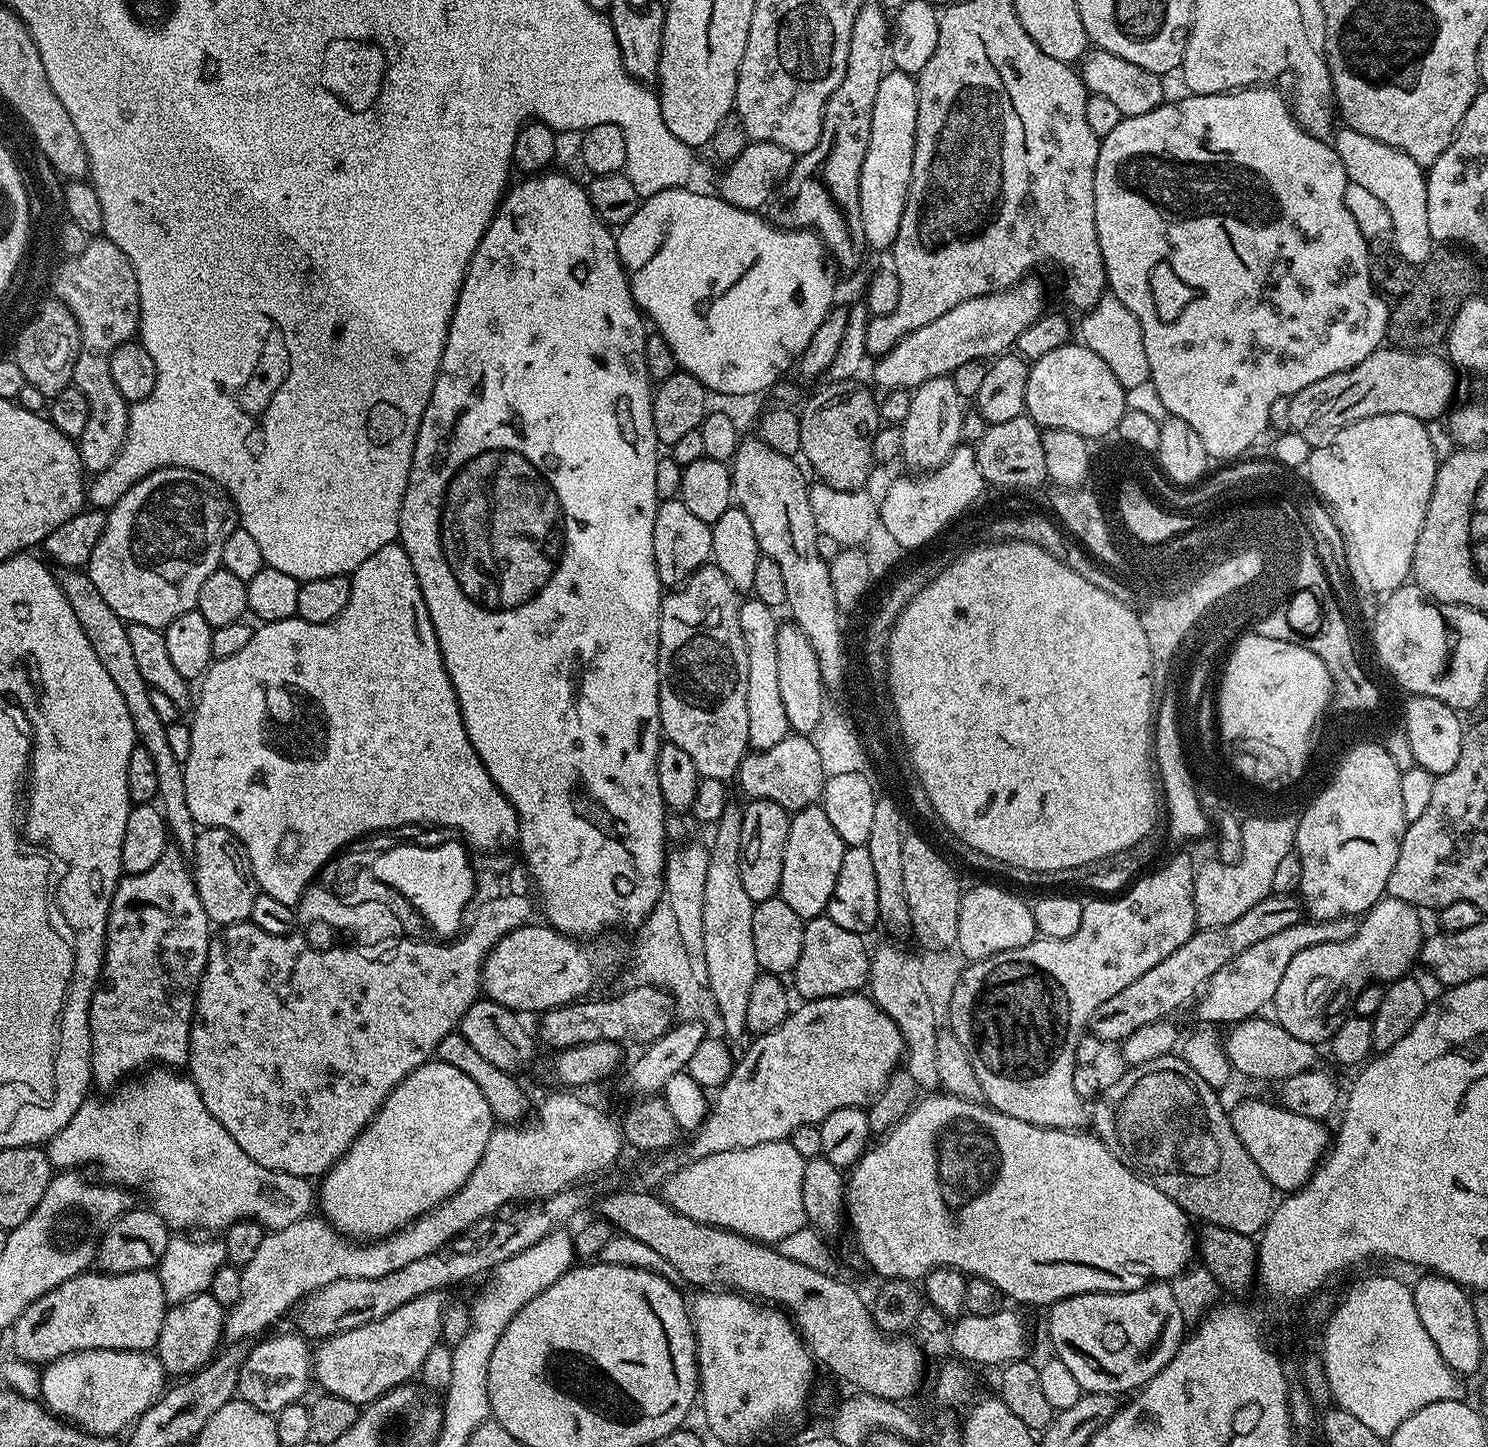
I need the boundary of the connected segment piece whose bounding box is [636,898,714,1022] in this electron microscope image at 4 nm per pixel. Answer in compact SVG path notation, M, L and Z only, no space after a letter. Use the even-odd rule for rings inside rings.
M662 898L655 904L654 910L641 923L640 936L638 938L637 979L644 984L652 985L669 992L674 999L677 1017L681 1021L703 1020L709 1021L713 1017L712 995L707 987L695 981L691 966L689 966L688 950L682 941L677 917L667 899Z

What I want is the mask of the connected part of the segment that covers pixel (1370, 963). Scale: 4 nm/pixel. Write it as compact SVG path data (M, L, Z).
M1382 898L1369 912L1364 913L1350 939L1342 942L1322 942L1318 946L1310 946L1294 954L1290 966L1286 966L1286 974L1282 974L1282 982L1278 982L1274 1001L1276 1023L1281 1024L1290 1034L1294 1034L1294 1038L1302 1038L1302 1042L1320 1046L1323 1045L1323 1040L1324 1043L1331 1041L1340 1023L1346 1019L1346 1013L1351 1009L1356 995L1366 985L1399 980L1411 969L1408 967L1412 963L1417 963L1422 943L1420 916L1421 913L1406 902Z

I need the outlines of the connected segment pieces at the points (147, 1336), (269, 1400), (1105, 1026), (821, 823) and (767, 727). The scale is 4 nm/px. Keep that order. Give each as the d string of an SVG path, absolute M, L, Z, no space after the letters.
M89 1270L81 1276L62 1282L26 1308L12 1323L12 1348L17 1357L37 1366L47 1366L52 1361L69 1356L71 1352L86 1350L118 1350L119 1352L152 1352L162 1334L162 1322L170 1303L164 1297L162 1282L152 1270L143 1272L106 1272Z
M284 1332L281 1336L269 1335L264 1338L269 1340L261 1339L256 1342L261 1344L251 1345L244 1364L239 1368L240 1377L236 1387L239 1399L250 1402L250 1406L258 1410L273 1414L305 1399L308 1387L313 1387L314 1384L312 1375L314 1352L311 1347L308 1349L310 1344L304 1336L292 1332Z
M1270 894L1224 928L1200 928L1192 933L1186 943L1178 946L1178 950L1174 950L1170 958L1162 958L1162 962L1158 962L1154 970L1146 970L1146 974L1142 974L1142 978L1134 978L1134 982L1130 982L1126 990L1118 990L1114 998L1102 1002L1102 1006L1098 1006L1098 1010L1092 1015L1091 1035L1097 1036L1102 1042L1123 1042L1127 1036L1134 1034L1134 1030L1152 1024L1155 1020L1171 1017L1171 1012L1190 1003L1192 995L1194 1000L1209 978L1218 974L1222 966L1238 958L1242 950L1249 949L1281 930L1289 929L1290 926L1300 923L1301 919L1302 906L1295 897Z
M823 806L803 808L789 819L778 895L805 922L827 913L830 894L834 894L834 882L838 882L838 869L842 866L845 847L842 838L838 838L838 830L830 826L830 818L826 818Z
M755 598L740 601L738 622L742 626L742 638L746 638L746 654L750 658L750 683L746 690L746 708L750 710L749 745L753 749L769 748L790 735L786 706L782 706L782 694L778 686L778 630L777 613L766 602Z

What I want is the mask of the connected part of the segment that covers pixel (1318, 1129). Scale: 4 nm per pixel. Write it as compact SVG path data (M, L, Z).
M1244 1100L1236 1109L1231 1109L1230 1119L1242 1146L1246 1146L1250 1158L1258 1162L1258 1170L1266 1174L1273 1189L1280 1194L1291 1194L1303 1188L1320 1167L1330 1147L1330 1128L1328 1132L1324 1120L1294 1114L1276 1102Z

